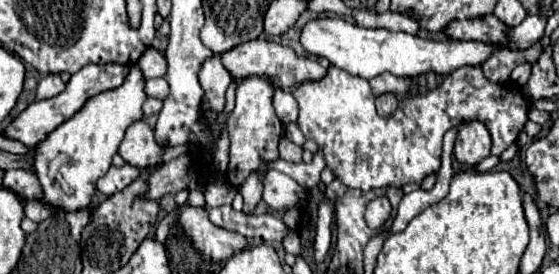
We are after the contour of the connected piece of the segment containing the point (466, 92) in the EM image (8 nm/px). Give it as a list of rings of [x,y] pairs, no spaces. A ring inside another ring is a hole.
[[[329,66],[325,78],[317,82],[303,82],[293,90],[295,100],[299,102],[299,128],[307,138],[315,138],[319,148],[325,152],[327,166],[337,174],[337,178],[349,186],[359,190],[373,190],[383,186],[405,186],[409,182],[421,184],[421,180],[429,174],[435,174],[441,166],[441,142],[443,134],[459,126],[461,122],[478,120],[485,124],[492,138],[491,154],[500,156],[505,148],[519,136],[523,126],[527,124],[529,112],[529,98],[523,94],[521,86],[517,84],[497,84],[489,82],[479,66],[465,66],[449,74],[443,84],[429,90],[427,94],[409,94],[399,102],[399,108],[393,116],[381,118],[375,112],[375,100],[369,88],[369,82],[349,72]]]

